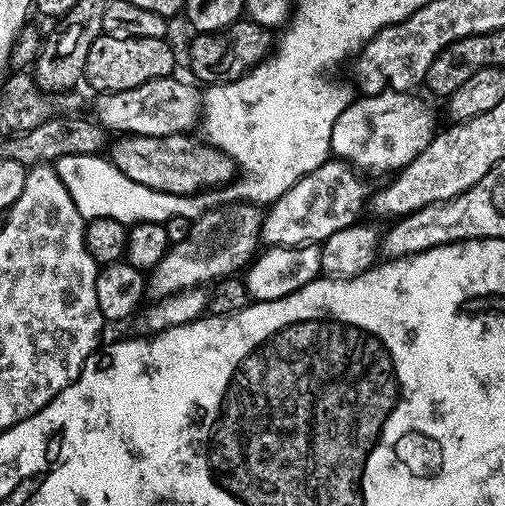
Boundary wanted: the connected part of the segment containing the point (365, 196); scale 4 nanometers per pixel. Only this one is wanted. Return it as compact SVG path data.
M330 161L319 165L307 177L303 177L287 193L272 200L270 211L264 212L261 220L261 243L270 247L299 247L305 243L322 244L331 233L339 233L339 229L347 229L358 222L361 210L366 210L367 200L370 198L370 188L365 188L365 183L354 168L340 161Z

